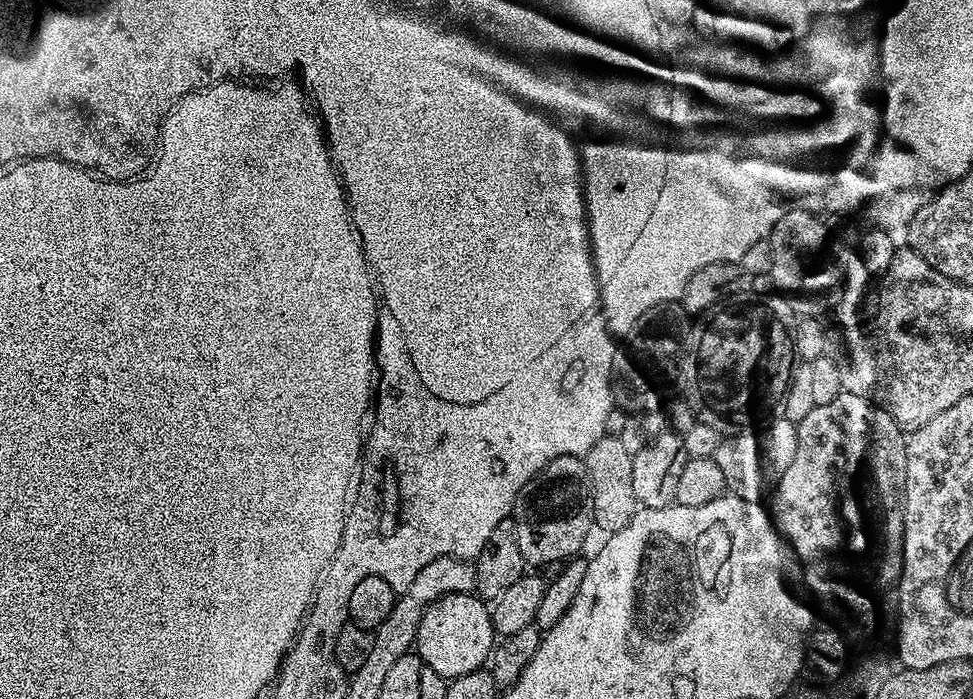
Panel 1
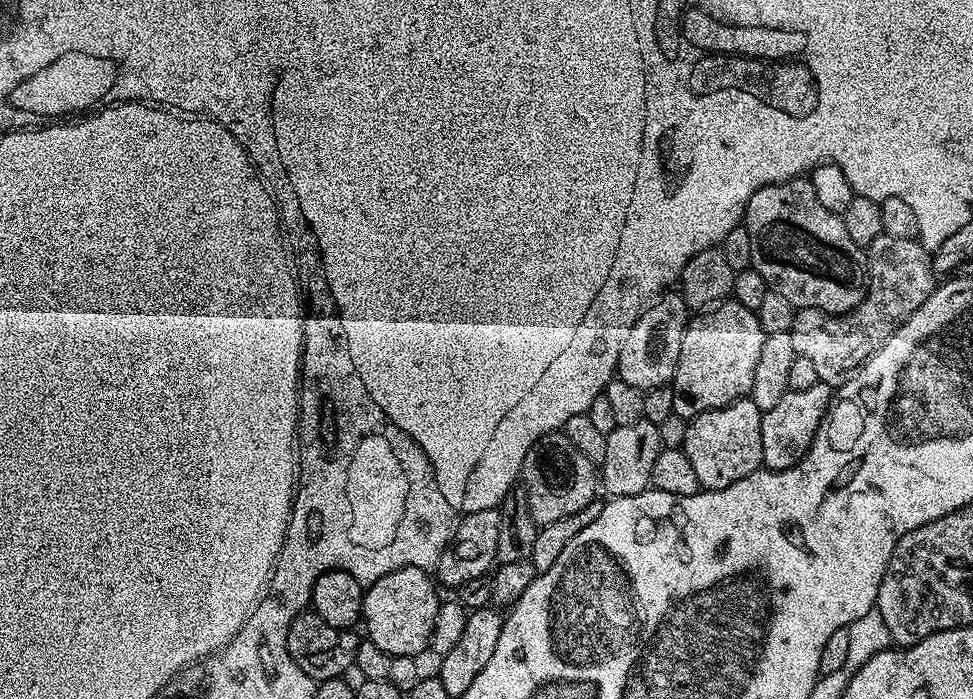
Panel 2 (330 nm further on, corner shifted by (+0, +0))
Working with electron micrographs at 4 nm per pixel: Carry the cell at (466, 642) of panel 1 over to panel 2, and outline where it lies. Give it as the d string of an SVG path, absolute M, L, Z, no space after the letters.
M408 567L396 569L367 585L362 628L368 631L365 632L367 639L378 646L378 650L416 658L423 648L431 645L432 631L442 603L442 596L436 593L437 585L434 580L432 585L431 579L433 577L425 569Z

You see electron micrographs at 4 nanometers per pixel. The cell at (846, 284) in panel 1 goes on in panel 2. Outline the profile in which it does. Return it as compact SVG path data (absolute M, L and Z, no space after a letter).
M811 179L783 180L780 184L771 184L755 192L744 211L742 227L750 234L752 267L762 274L762 278L766 278L769 289L782 294L782 298L786 298L793 308L813 308L829 312L832 316L843 316L863 302L868 292L865 249L851 240L843 215L826 210L826 206L818 202Z

